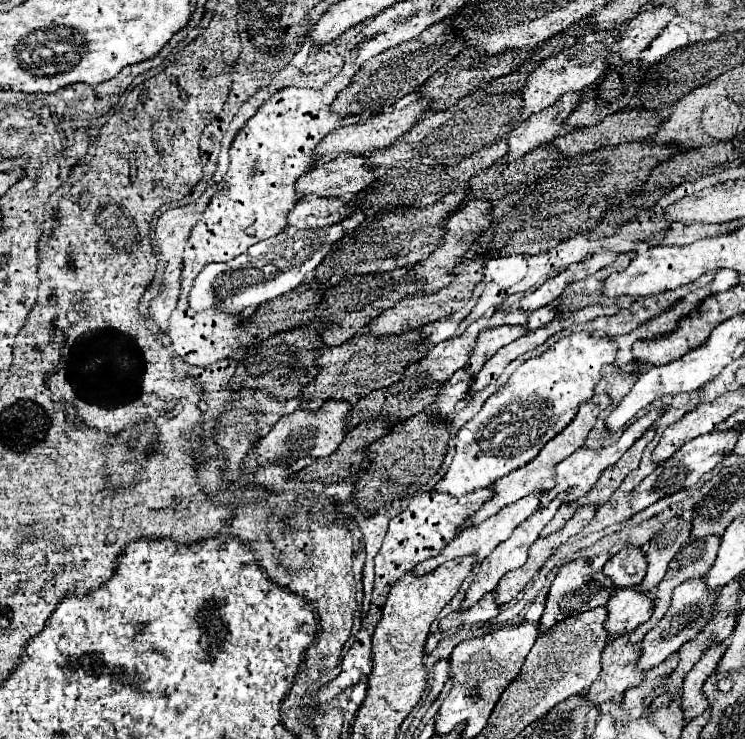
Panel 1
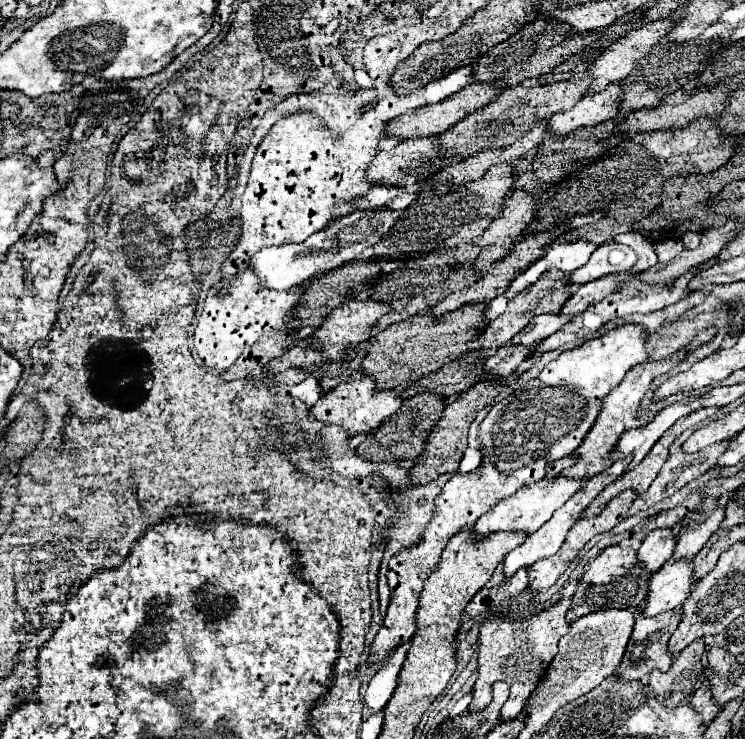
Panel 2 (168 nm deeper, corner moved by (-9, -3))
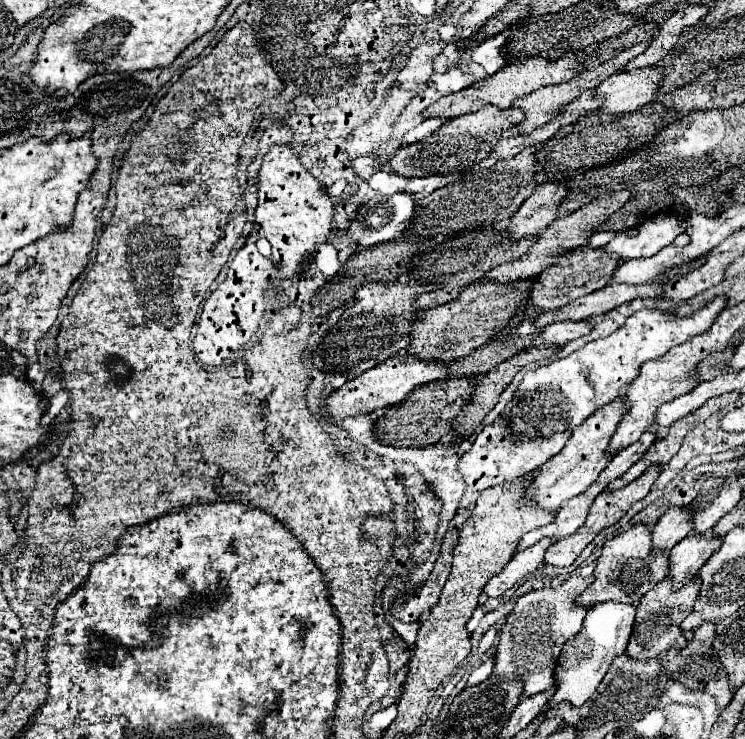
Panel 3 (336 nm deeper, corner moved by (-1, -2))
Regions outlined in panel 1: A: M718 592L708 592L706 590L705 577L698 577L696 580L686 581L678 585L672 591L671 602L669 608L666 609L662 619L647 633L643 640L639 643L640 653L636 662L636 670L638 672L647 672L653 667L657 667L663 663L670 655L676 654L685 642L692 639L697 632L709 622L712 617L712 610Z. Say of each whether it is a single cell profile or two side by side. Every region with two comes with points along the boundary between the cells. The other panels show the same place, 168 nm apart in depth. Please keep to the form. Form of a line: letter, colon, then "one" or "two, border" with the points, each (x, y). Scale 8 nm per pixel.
A: one

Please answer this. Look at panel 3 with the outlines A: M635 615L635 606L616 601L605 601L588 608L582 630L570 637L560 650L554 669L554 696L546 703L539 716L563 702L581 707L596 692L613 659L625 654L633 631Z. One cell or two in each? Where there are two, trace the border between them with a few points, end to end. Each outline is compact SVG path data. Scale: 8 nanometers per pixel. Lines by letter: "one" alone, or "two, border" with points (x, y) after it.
A: one

